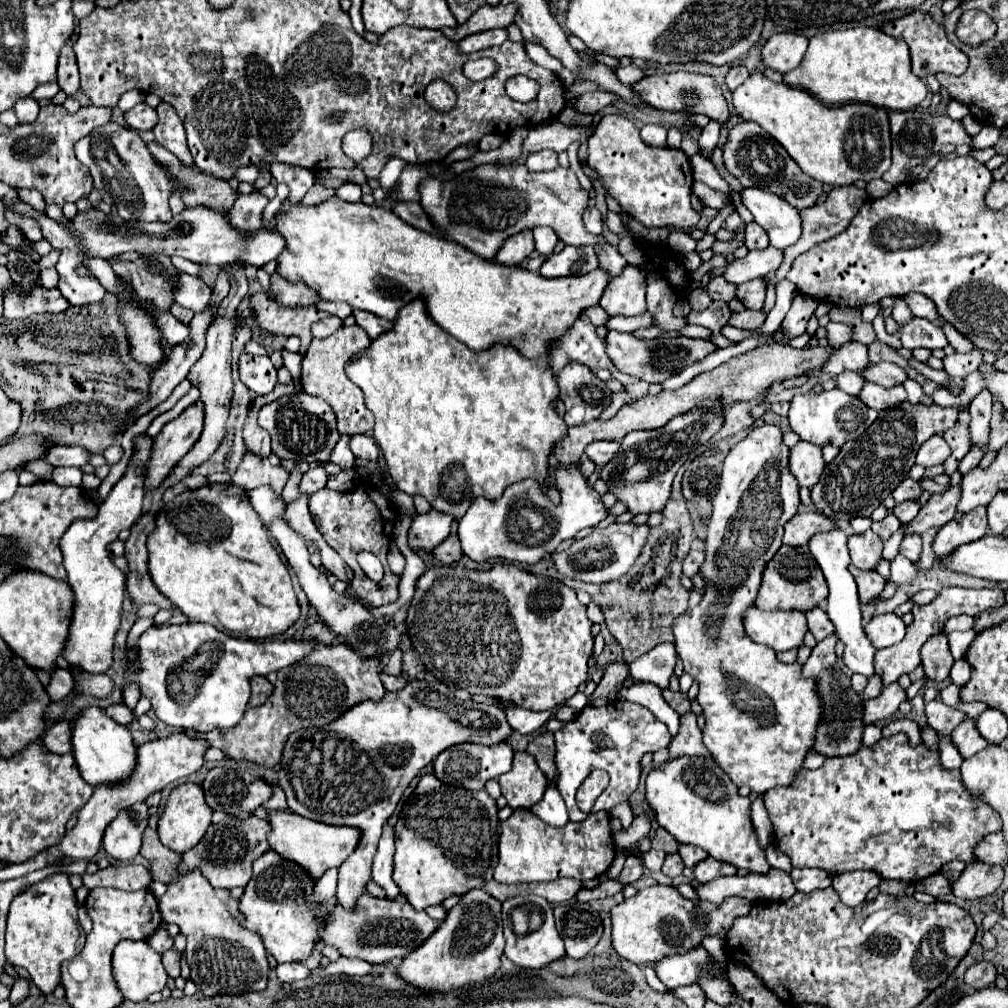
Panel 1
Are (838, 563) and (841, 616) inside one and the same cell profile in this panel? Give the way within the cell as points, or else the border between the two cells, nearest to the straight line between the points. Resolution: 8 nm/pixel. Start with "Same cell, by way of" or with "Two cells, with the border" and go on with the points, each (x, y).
Same cell, by way of (842, 590)

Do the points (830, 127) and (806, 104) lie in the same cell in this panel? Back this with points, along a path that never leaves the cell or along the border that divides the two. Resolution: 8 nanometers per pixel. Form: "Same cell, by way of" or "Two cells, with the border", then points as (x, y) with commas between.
Same cell, by way of (819, 117)

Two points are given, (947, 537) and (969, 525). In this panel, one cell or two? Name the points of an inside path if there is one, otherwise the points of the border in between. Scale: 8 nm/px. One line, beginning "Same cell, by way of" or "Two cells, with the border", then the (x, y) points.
Same cell, by way of (947, 534), (958, 535)

